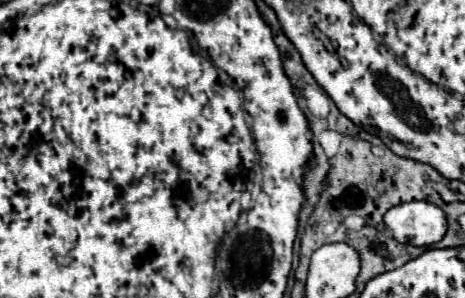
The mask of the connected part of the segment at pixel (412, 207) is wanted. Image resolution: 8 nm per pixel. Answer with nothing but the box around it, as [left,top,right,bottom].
[384,201,448,245]

